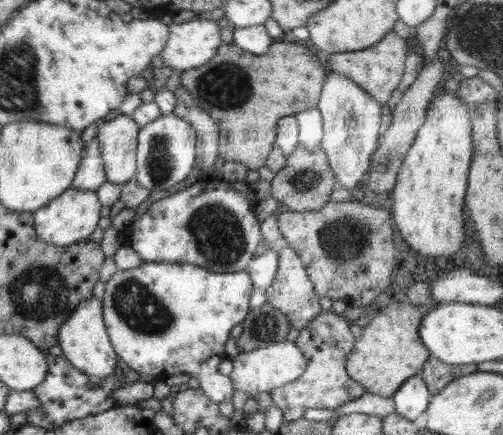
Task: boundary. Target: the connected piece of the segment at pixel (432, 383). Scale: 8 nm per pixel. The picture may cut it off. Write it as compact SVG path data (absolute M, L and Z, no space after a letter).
M432 355L425 361L424 367L420 371L430 395L436 395L441 389L444 389L450 381L470 375L468 365L446 365L437 357Z

